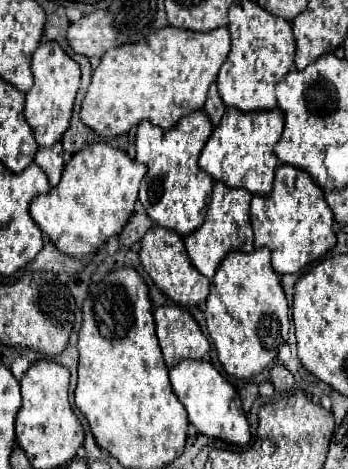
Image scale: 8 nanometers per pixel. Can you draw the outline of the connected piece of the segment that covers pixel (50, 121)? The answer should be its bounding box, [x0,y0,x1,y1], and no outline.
[25,41,81,147]

